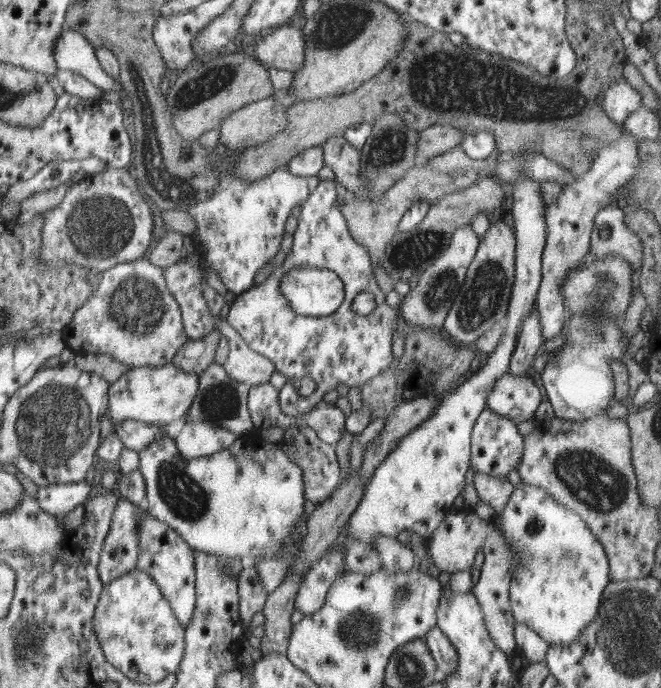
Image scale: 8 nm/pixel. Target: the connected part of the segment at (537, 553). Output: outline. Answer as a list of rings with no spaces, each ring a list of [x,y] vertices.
[[[523,481],[514,486],[510,500],[498,514],[497,520],[502,528],[502,535],[508,539],[514,561],[518,561],[512,588],[509,590],[516,622],[526,624],[542,640],[546,640],[549,646],[570,645],[577,641],[590,622],[597,618],[604,588],[610,582],[609,560],[604,547],[577,511],[559,503],[542,487]]]

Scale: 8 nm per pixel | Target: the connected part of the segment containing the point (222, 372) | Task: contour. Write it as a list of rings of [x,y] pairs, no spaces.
[[[211,362],[200,374],[200,383],[192,406],[188,408],[186,420],[195,422],[212,422],[239,436],[250,435],[254,429],[252,415],[249,413],[248,396],[250,386],[230,377],[226,369],[217,362]]]

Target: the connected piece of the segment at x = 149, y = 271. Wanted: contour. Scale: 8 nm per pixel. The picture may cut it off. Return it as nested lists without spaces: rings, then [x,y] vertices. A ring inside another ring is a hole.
[[[146,258],[125,262],[105,271],[100,279],[98,291],[85,306],[73,314],[73,320],[62,332],[67,348],[75,353],[110,354],[114,360],[132,369],[172,364],[173,358],[180,352],[188,336],[180,304],[169,290],[162,269]]]

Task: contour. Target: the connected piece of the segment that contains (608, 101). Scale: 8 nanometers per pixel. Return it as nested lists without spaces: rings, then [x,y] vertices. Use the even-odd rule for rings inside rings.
[[[624,78],[610,80],[608,86],[600,90],[598,97],[602,98],[606,114],[619,124],[643,105],[640,92]]]

